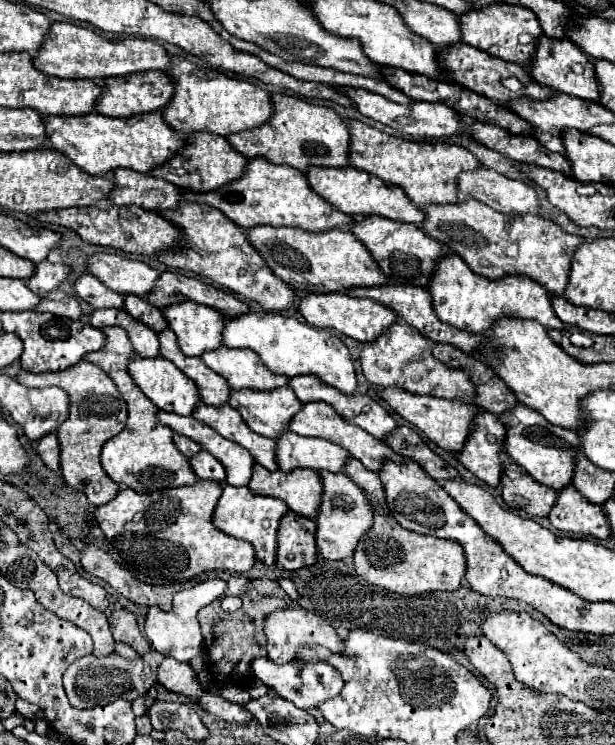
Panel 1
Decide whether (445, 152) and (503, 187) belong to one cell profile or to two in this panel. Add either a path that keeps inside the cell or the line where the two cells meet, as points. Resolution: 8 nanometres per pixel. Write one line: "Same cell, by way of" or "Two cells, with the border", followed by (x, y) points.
Two cells, with the border (461, 197), (459, 194), (458, 187), (458, 175), (461, 175), (466, 171), (475, 171), (483, 168)

